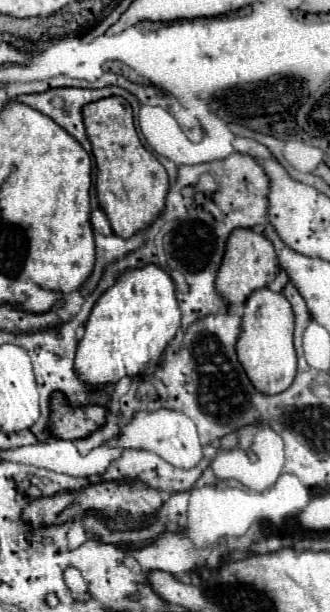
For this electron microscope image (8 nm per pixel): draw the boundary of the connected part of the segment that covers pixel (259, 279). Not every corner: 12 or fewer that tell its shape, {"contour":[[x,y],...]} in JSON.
{"contour":[[235,228],[217,290],[243,304],[269,286],[277,254],[265,234]]}

